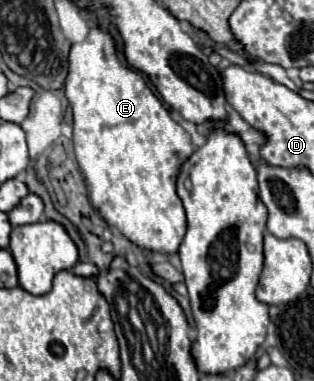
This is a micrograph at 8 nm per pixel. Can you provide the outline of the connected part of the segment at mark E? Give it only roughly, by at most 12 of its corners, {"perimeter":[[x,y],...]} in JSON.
{"perimeter":[[71,47],[65,97],[91,207],[175,255],[191,135],[121,65]]}

